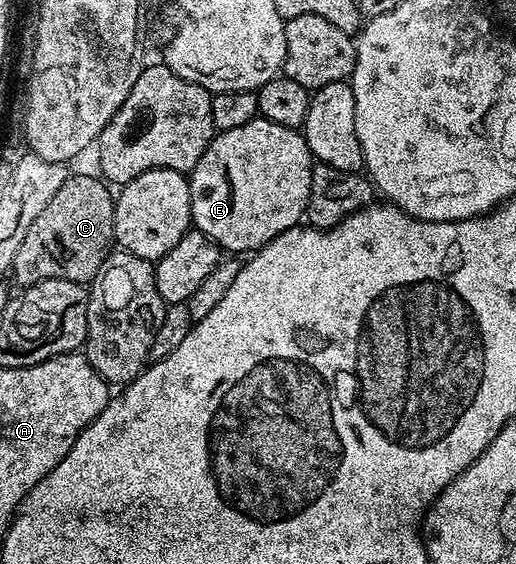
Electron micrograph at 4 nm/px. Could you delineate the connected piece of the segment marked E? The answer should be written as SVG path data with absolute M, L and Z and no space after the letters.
M256 116L250 123L242 123L242 127L234 127L234 131L217 132L188 177L192 225L221 250L228 252L229 249L232 252L229 254L248 255L261 249L282 235L282 231L297 228L305 220L313 164L314 158L304 141L303 132L287 129L262 116Z

